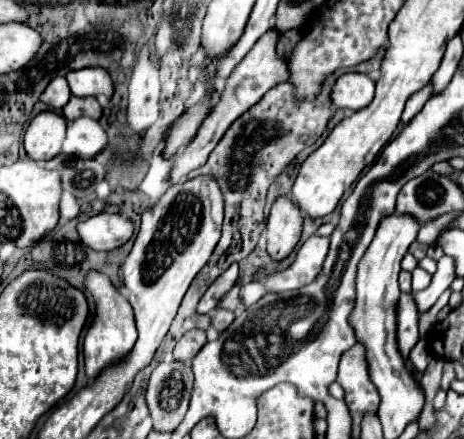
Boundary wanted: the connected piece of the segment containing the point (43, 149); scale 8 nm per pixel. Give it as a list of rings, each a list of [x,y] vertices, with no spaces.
[[[57,112],[37,114],[25,132],[25,150],[33,160],[51,160],[61,152],[65,140],[65,118]]]

